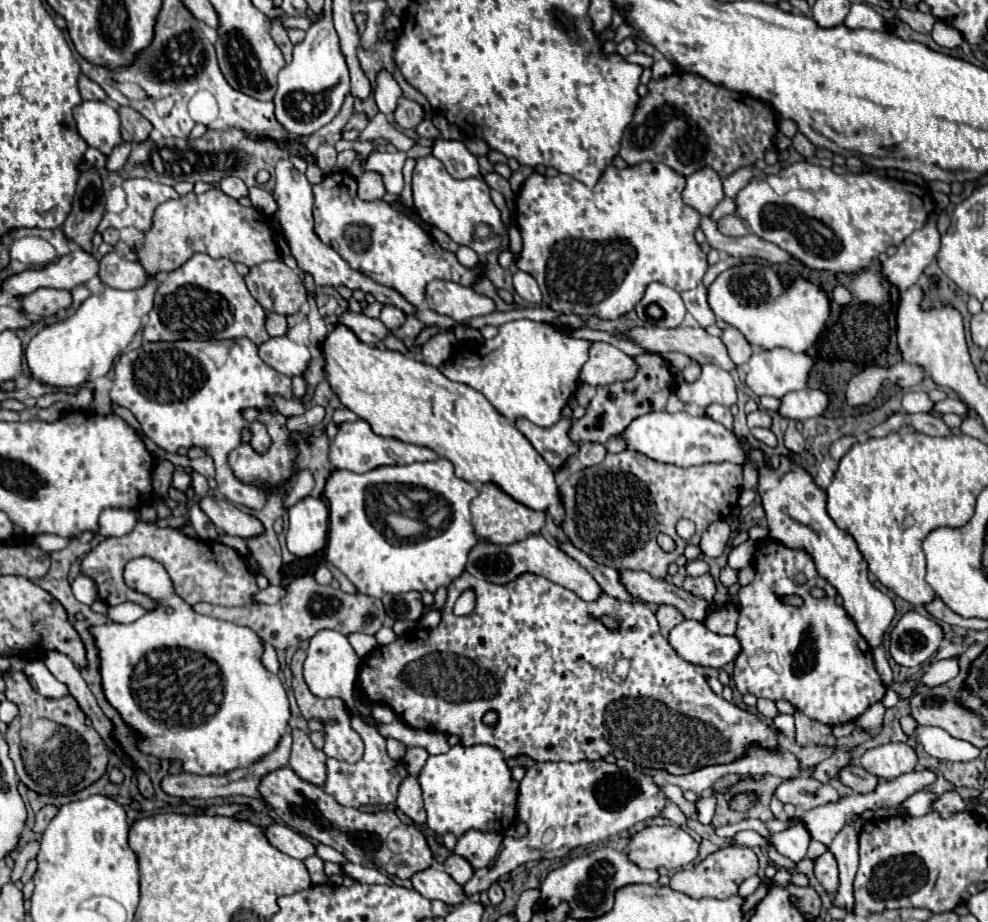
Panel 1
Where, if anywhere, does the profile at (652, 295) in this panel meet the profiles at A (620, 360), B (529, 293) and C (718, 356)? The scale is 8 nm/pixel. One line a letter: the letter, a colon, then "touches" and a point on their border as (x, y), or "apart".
A: apart
B: apart
C: touches (661, 326)

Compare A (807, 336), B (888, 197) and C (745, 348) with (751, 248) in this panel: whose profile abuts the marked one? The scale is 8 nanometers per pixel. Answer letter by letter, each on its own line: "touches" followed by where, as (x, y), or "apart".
A: touches (758, 261)
B: touches (776, 246)
C: apart

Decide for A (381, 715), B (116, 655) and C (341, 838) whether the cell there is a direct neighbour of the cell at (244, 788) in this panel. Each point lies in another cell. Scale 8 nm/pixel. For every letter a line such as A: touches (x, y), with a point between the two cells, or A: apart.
A: apart
B: touches (239, 766)
C: touches (262, 779)

